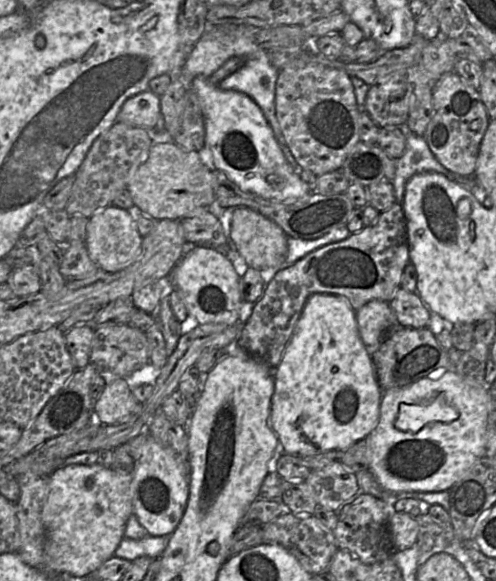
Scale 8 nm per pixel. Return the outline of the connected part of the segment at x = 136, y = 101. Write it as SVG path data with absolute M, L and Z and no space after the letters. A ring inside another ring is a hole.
M147 90L131 97L123 104L118 122L147 130L156 130L159 129L160 120L160 97Z

